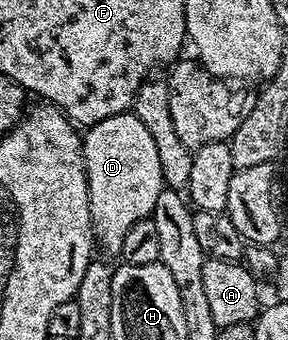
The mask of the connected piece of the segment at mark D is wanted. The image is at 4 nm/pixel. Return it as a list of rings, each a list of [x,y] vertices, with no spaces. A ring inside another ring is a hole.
[[[131,111],[91,125],[82,137],[82,156],[89,184],[90,223],[99,249],[118,256],[129,227],[153,213],[156,199],[165,187],[156,142],[145,129],[144,122]]]

